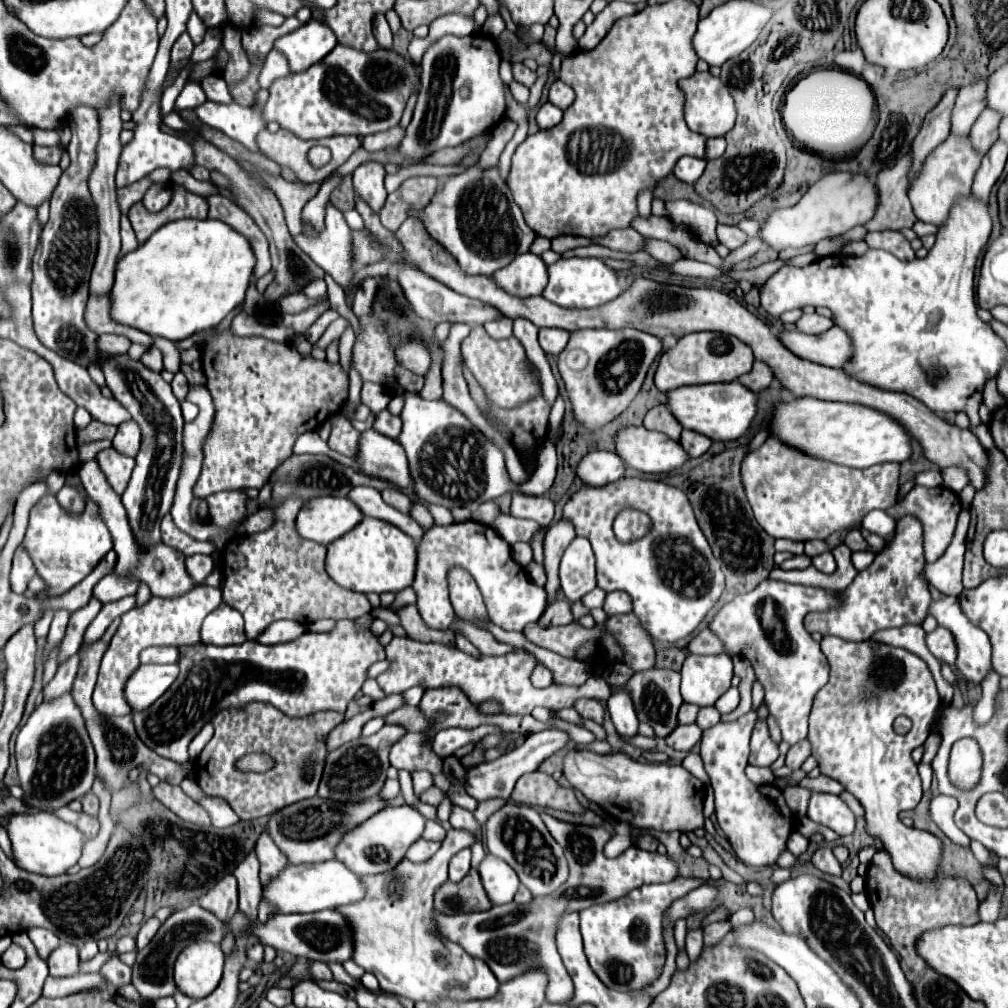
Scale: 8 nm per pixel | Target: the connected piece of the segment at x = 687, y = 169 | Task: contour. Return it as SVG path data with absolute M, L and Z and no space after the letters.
M682 157L682 159L678 159L678 163L674 167L674 175L684 183L696 183L700 179L700 175L704 173L704 167L706 167L706 159Z

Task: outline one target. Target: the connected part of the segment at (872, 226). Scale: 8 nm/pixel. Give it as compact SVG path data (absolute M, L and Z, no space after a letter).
M912 151L900 157L892 167L884 169L876 177L876 187L880 191L880 205L876 215L864 225L868 231L902 229L912 227L916 215L908 201L908 163L912 161Z

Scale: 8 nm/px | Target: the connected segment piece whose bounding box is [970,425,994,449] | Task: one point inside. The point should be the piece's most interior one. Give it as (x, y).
(981, 431)

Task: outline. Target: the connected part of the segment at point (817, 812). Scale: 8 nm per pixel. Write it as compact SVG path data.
M812 793L806 816L820 825L830 827L838 835L850 835L854 831L856 817L838 795Z

